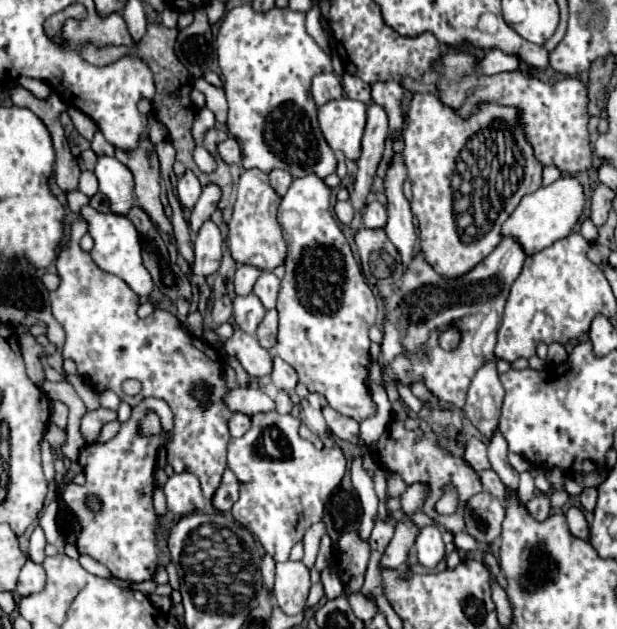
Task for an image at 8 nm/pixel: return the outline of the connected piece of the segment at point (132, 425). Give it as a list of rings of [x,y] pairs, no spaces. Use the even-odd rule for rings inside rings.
[[[142,399],[136,407],[132,407],[132,415],[128,421],[124,421],[120,425],[120,431],[116,433],[116,437],[112,437],[106,443],[86,443],[80,449],[80,457],[78,457],[78,465],[82,465],[82,471],[86,475],[86,483],[82,487],[78,485],[66,485],[60,495],[62,501],[74,511],[74,515],[78,517],[82,531],[78,535],[78,551],[82,555],[90,555],[92,559],[100,561],[102,565],[106,565],[114,577],[122,579],[122,581],[130,581],[130,583],[140,583],[140,581],[148,581],[154,577],[156,571],[156,513],[152,507],[152,493],[156,489],[156,481],[154,481],[154,471],[156,471],[156,455],[158,449],[164,447],[170,441],[174,429],[174,415],[168,407],[168,403],[164,403],[162,399]],[[152,409],[160,415],[162,419],[162,433],[154,435],[154,437],[138,437],[138,421],[142,419],[142,415]],[[88,493],[94,493],[102,499],[102,511],[100,513],[92,513],[84,499]]]

